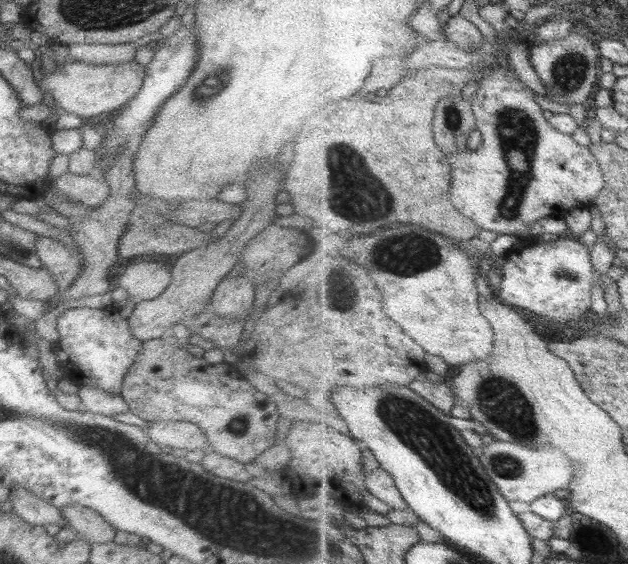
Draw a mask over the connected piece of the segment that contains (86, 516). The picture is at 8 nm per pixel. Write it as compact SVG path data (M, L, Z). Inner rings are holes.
M69 504L69 506L63 506L60 511L69 525L79 535L85 536L89 544L104 544L116 538L117 529L87 506Z

